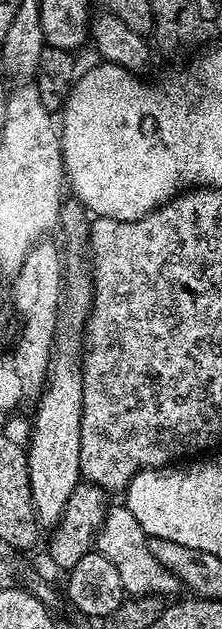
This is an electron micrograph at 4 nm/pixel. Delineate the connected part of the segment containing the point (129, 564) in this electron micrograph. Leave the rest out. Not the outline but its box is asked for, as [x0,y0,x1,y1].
[94,505,181,596]

